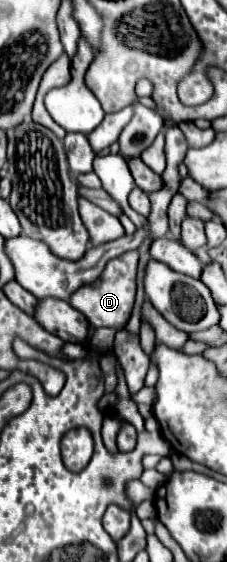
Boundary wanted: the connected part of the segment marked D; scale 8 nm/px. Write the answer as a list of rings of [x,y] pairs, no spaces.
[[[138,250],[124,252],[122,256],[110,260],[106,266],[108,268],[102,272],[102,280],[98,280],[98,284],[90,284],[90,288],[82,288],[82,292],[74,292],[74,300],[70,300],[70,306],[82,312],[94,328],[100,328],[100,326],[122,328],[134,306]]]

